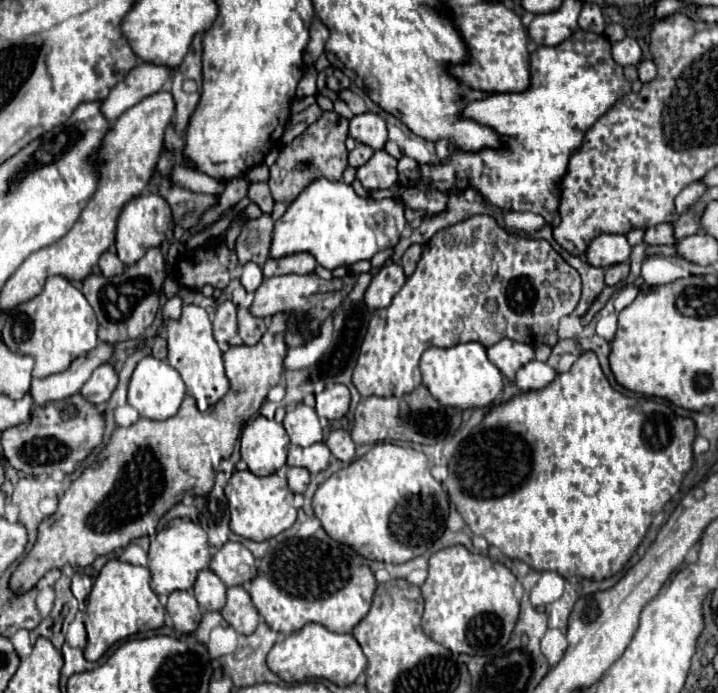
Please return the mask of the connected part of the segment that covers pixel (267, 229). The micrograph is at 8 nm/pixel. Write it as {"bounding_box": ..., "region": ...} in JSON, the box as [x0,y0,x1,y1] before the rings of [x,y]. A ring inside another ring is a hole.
{"bounding_box":[235,214,275,266],"region":[[[263,214],[257,220],[245,222],[245,226],[241,228],[241,234],[237,238],[237,244],[235,244],[241,264],[245,264],[245,262],[255,262],[259,266],[265,264],[265,260],[269,258],[273,224],[275,222],[271,220],[271,214]]]}

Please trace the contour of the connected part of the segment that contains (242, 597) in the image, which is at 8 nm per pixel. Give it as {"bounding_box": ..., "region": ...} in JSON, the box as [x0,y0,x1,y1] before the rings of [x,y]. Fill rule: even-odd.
{"bounding_box":[221,586,259,634],"region":[[[231,586],[227,590],[227,604],[221,610],[221,616],[239,632],[251,634],[259,624],[259,612],[251,602],[249,592],[243,586]]]}

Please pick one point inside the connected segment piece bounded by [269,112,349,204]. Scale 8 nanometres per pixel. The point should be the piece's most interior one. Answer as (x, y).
(319, 152)

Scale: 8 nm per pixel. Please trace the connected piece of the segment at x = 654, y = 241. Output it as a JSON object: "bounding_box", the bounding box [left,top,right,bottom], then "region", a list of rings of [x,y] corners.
{"bounding_box":[645,224,677,246],"region":[[[657,224],[645,230],[645,244],[657,246],[657,244],[677,244],[677,238],[673,234],[673,224]]]}

